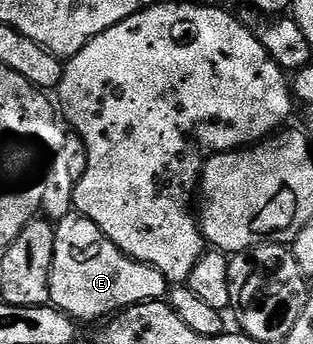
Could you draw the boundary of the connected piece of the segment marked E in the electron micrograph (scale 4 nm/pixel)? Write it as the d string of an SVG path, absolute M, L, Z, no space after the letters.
M73 213L59 220L55 224L56 248L54 249L54 261L50 269L50 289L52 290L51 306L58 311L70 316L73 321L80 319L107 320L109 317L121 312L125 307L133 307L139 303L151 303L160 301L169 294L170 284L158 269L154 269L145 263L139 263L137 259L129 259L123 255L117 247L107 239L90 221L82 214Z

